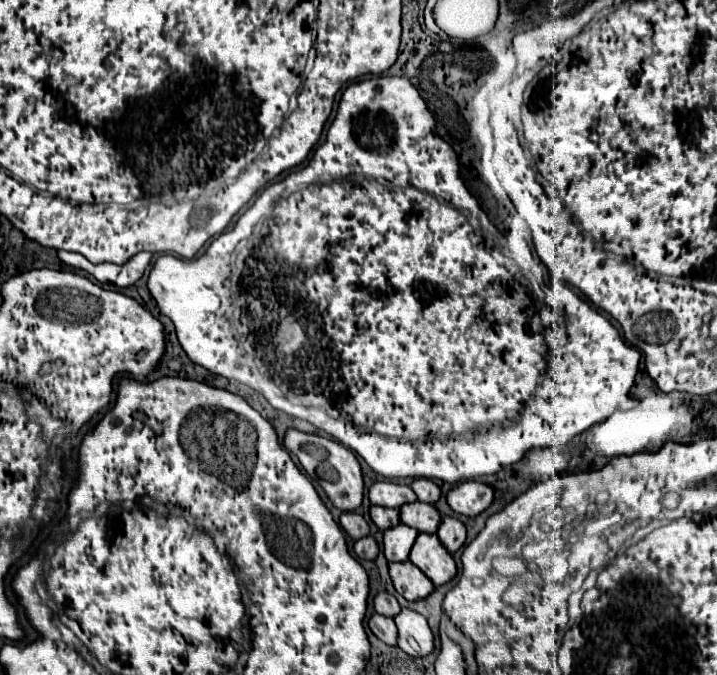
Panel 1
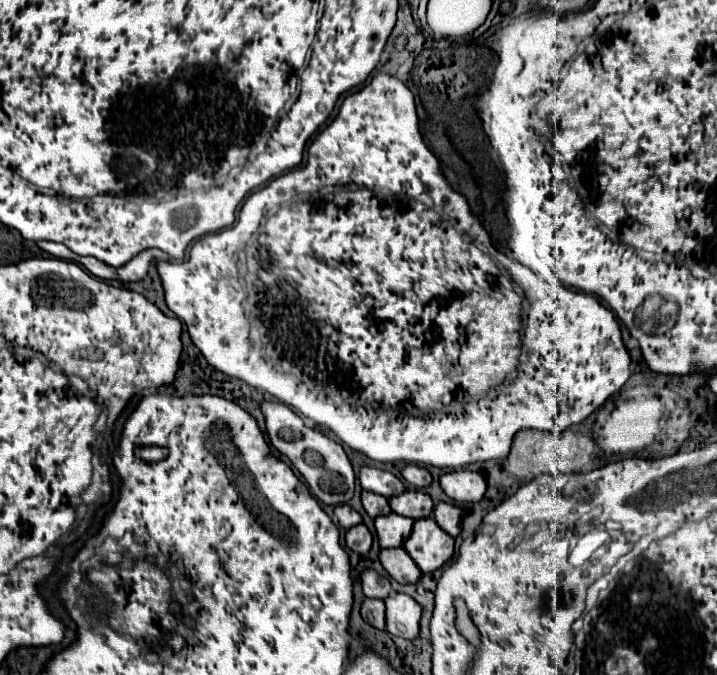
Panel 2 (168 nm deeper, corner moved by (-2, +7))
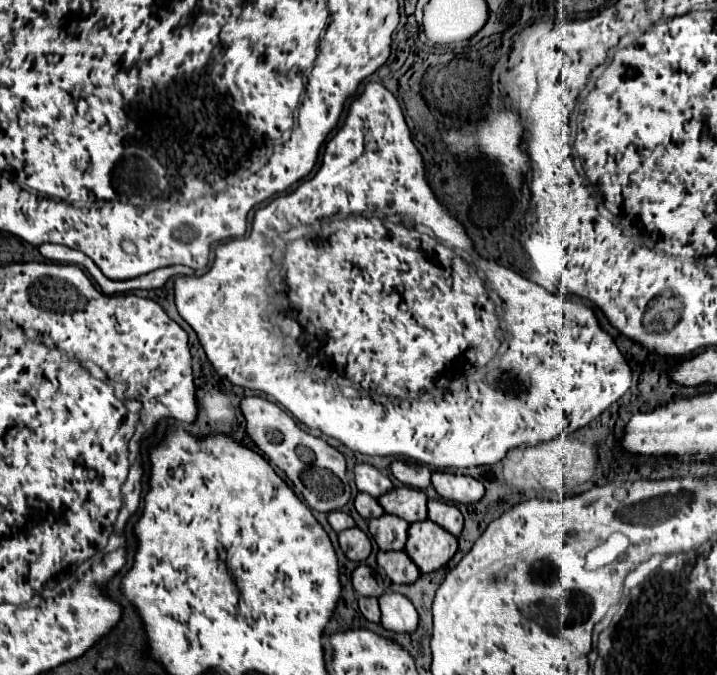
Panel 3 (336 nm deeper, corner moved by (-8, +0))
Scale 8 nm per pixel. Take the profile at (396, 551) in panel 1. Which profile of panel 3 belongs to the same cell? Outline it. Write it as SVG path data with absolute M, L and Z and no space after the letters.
M382 515L378 519L370 519L370 533L382 551L402 551L408 541L410 525L396 515Z

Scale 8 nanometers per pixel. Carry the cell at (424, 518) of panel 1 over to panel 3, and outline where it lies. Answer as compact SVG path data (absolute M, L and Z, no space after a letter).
M398 487L378 499L378 503L384 507L386 513L396 515L408 523L424 521L428 519L428 497L420 489L412 487Z

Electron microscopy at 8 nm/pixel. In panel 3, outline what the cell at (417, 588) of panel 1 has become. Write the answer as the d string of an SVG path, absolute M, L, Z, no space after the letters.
M380 551L378 553L378 565L398 585L414 583L422 575L418 571L418 567L414 565L414 561L408 559L408 555L404 551Z

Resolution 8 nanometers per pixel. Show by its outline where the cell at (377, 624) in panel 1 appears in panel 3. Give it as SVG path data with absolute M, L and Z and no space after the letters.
M360 597L358 599L358 605L360 605L360 611L362 615L372 621L372 623L380 623L380 605L378 605L378 599L370 599L370 597Z

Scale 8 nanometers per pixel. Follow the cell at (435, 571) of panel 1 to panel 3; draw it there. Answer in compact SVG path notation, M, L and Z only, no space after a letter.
M430 519L410 525L404 551L418 565L420 573L442 569L456 553L458 539Z

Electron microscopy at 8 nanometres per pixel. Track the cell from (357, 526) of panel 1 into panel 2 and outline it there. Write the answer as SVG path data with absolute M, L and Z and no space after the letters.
M340 504L340 506L336 506L336 508L334 508L334 516L338 518L338 524L340 524L342 528L346 528L346 530L362 522L360 514L358 514L354 508L350 508L348 504Z

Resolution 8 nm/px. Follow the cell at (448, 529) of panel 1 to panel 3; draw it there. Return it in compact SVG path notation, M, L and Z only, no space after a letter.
M428 501L428 519L436 525L444 527L448 533L458 537L464 527L464 517L456 505L448 505L444 501Z

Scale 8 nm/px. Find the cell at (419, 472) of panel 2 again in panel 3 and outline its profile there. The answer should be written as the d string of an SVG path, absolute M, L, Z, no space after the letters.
M394 461L394 463L390 465L390 471L392 471L392 475L394 475L400 483L404 483L404 485L408 485L408 487L422 489L422 491L424 491L426 487L430 487L432 471L430 471L426 465L418 463L418 461Z

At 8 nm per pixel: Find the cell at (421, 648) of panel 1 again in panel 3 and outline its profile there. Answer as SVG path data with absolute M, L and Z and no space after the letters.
M388 591L380 597L380 609L382 609L382 627L392 633L414 633L418 627L418 611L400 593Z

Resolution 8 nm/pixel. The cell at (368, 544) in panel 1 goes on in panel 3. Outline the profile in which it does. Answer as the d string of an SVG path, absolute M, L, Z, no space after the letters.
M358 527L342 531L338 535L338 541L340 541L340 547L346 553L346 557L352 561L366 561L366 557L372 551L370 537L364 531L360 531Z

